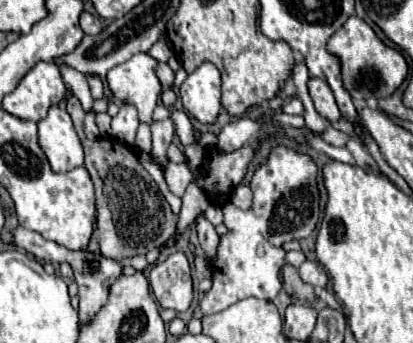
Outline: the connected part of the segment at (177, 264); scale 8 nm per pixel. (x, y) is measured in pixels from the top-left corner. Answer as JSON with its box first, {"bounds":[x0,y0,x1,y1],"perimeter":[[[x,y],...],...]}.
{"bounds":[150,251,192,311],"perimeter":[[[182,251],[168,255],[166,261],[156,263],[150,271],[150,287],[162,309],[186,311],[192,303],[190,263]]]}

